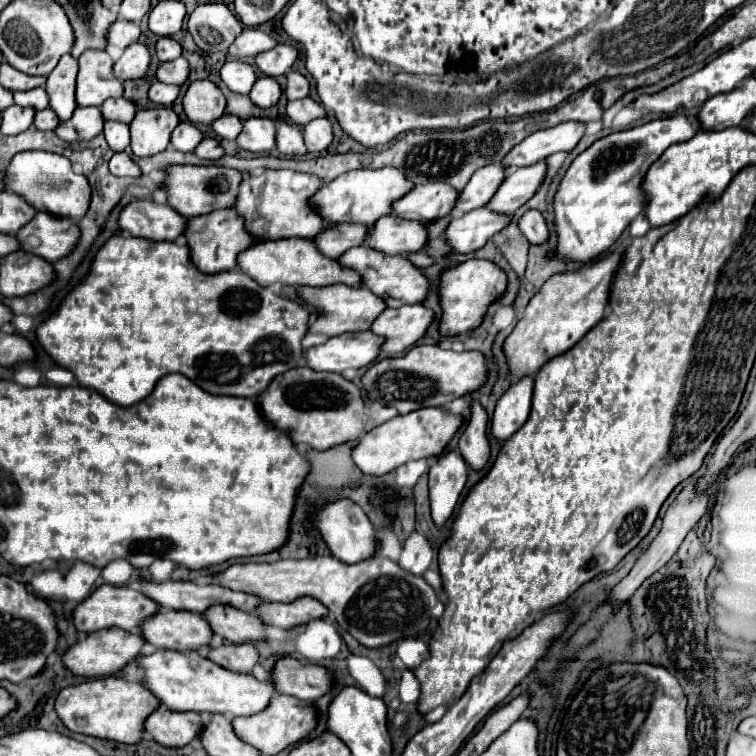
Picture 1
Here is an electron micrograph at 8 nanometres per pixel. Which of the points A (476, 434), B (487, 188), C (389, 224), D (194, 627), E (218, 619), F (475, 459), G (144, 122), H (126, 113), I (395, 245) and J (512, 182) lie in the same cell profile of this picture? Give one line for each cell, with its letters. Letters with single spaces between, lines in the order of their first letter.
A F
B
C I
D
E
G
H
J

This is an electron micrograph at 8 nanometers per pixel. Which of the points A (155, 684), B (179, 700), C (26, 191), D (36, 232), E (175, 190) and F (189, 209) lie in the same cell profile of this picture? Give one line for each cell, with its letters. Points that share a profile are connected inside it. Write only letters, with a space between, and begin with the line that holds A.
A B
C
D
E F

